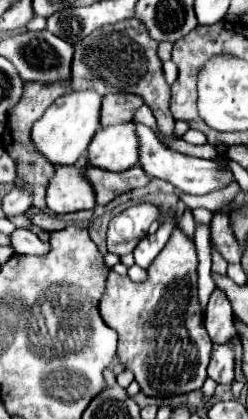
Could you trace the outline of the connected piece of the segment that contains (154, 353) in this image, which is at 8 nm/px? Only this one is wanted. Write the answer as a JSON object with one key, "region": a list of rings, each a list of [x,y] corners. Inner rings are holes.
{"region":[[[175,227],[157,263],[149,265],[147,281],[133,283],[127,275],[121,277],[109,271],[99,313],[103,321],[119,333],[119,361],[135,373],[135,381],[149,397],[183,395],[201,389],[207,379],[213,343],[205,327],[199,327],[197,265],[193,239]],[[171,353],[175,353],[175,361],[171,361]]]}

